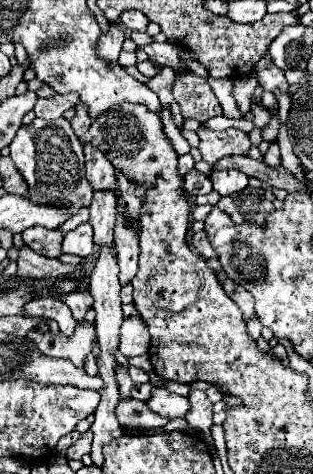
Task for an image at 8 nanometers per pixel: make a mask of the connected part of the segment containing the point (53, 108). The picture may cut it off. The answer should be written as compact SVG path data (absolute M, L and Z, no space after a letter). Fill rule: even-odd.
M66 93L66 95L56 95L54 99L38 99L34 113L40 119L58 119L64 115L66 109L74 107L78 103L76 93Z

